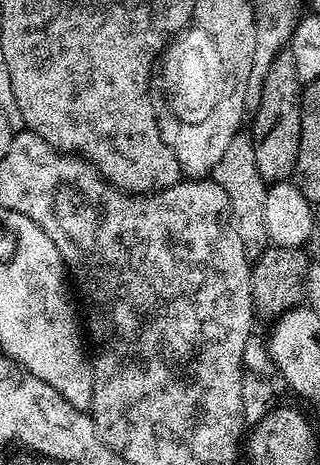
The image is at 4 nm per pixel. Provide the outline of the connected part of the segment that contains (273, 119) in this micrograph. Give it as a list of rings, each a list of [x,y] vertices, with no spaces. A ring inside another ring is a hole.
[[[283,51],[271,63],[263,79],[261,98],[255,106],[251,136],[255,147],[255,167],[267,183],[290,180],[293,176],[295,159],[299,155],[301,134],[301,91],[303,85],[295,75],[293,54]]]

